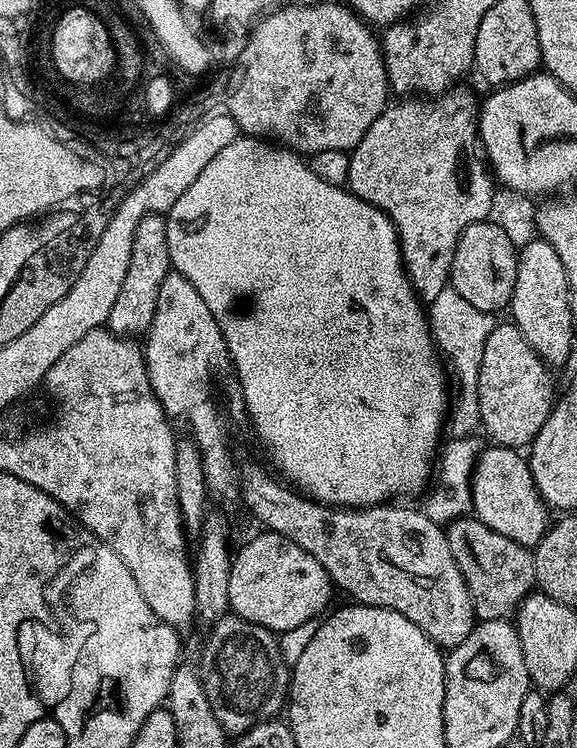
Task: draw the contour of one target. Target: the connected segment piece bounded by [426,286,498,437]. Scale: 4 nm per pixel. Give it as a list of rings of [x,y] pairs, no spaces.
[[[450,286],[443,288],[438,298],[430,301],[426,315],[428,329],[432,332],[432,343],[436,345],[436,351],[442,354],[454,381],[454,399],[450,404],[451,435],[453,437],[473,435],[481,427],[476,387],[478,370],[482,368],[482,350],[486,348],[486,338],[490,338],[490,330],[494,330],[497,326],[497,317],[493,313],[478,310],[478,306],[470,306],[470,302],[466,302],[466,298],[462,298],[462,294],[458,294],[458,290]]]

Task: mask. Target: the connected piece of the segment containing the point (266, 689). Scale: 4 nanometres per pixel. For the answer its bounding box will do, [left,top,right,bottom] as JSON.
[202,614,290,732]

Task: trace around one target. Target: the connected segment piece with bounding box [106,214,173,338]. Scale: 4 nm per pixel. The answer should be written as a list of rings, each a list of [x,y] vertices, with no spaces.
[[[163,215],[144,216],[134,230],[134,246],[130,246],[130,267],[126,270],[126,279],[122,281],[122,290],[118,290],[118,299],[114,301],[114,310],[106,325],[115,336],[136,338],[147,333],[154,318],[154,306],[158,306],[158,290],[162,278],[173,271],[170,258],[170,246],[166,242],[166,219]]]

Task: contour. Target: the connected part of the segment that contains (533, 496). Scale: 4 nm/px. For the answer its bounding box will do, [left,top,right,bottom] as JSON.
[472,445,550,548]

